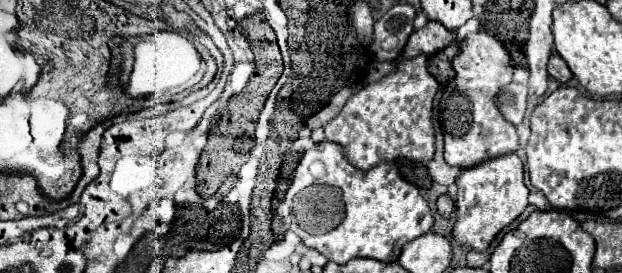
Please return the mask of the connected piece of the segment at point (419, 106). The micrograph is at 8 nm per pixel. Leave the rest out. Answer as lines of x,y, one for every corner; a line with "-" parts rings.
420,54
402,62
396,72
384,76
380,82
358,90
342,108
342,112
324,126
326,140
344,146
346,158
362,170
380,162
394,162
404,156
414,162
430,160
434,156
434,128
432,128
432,100
438,88
434,76
426,70
428,54

